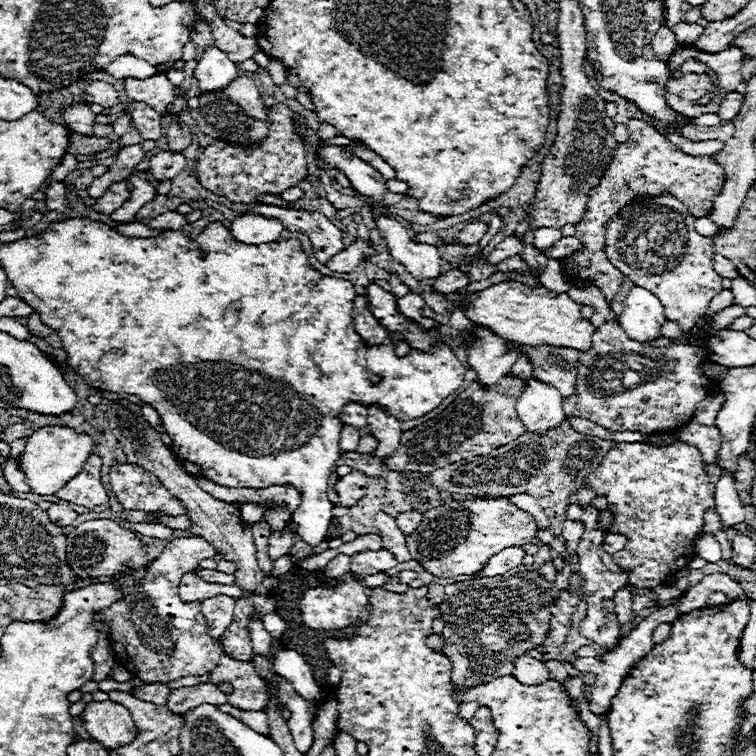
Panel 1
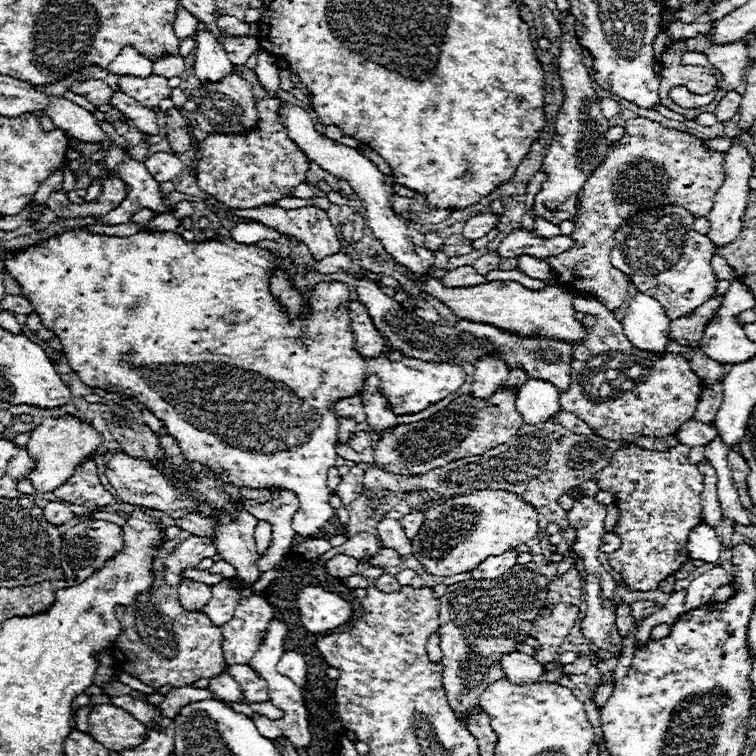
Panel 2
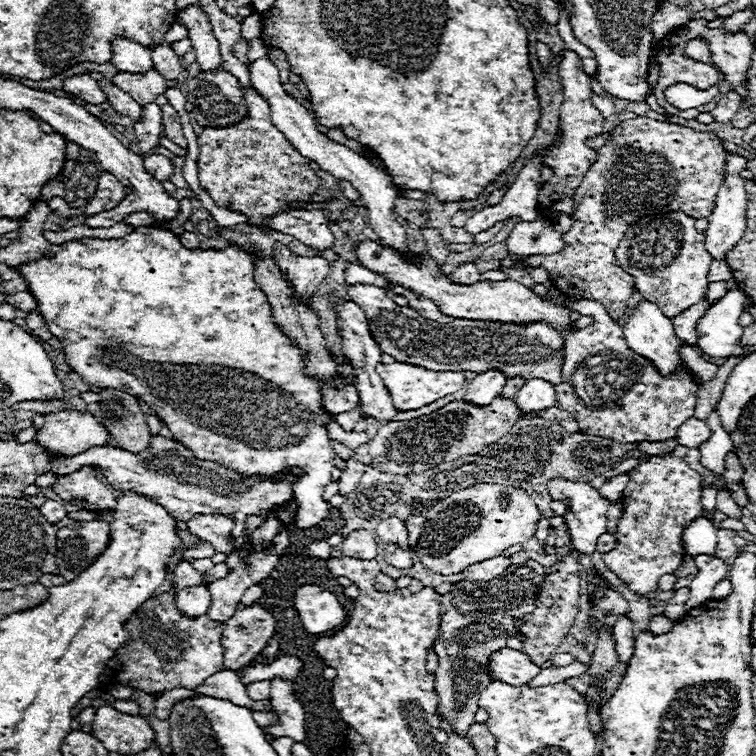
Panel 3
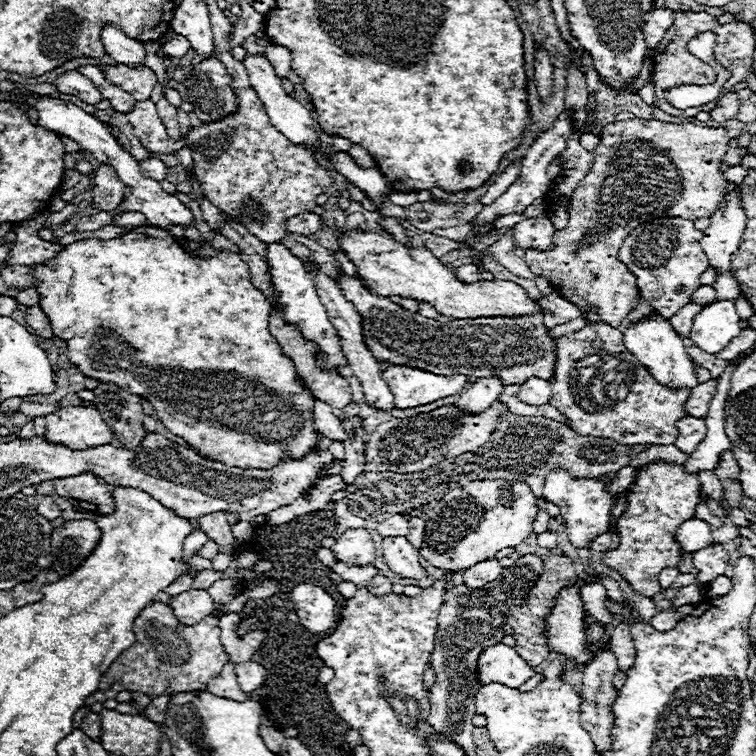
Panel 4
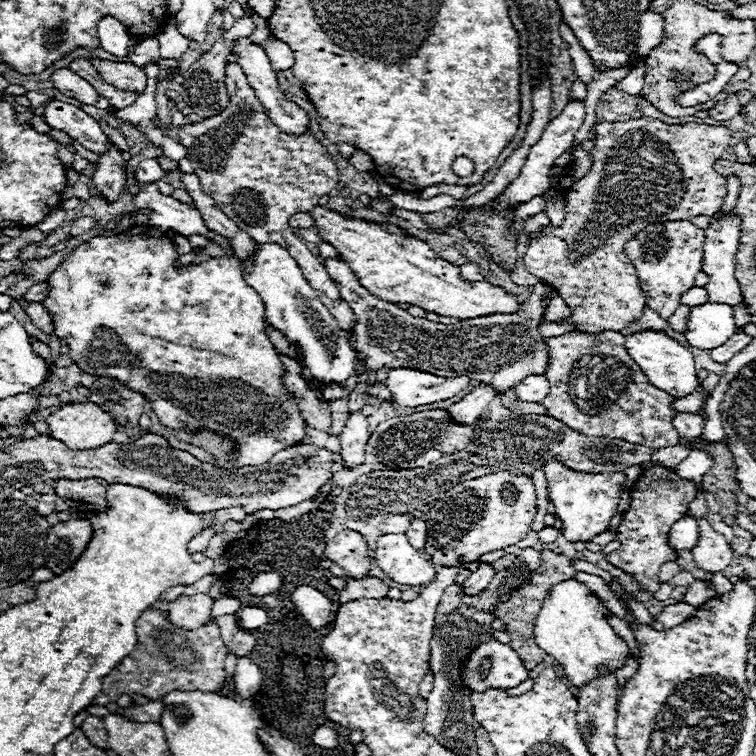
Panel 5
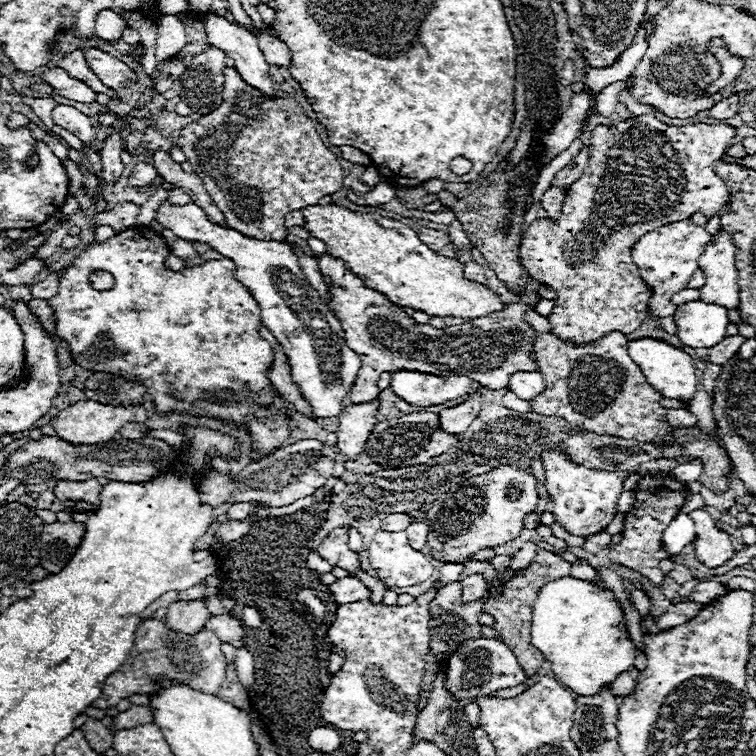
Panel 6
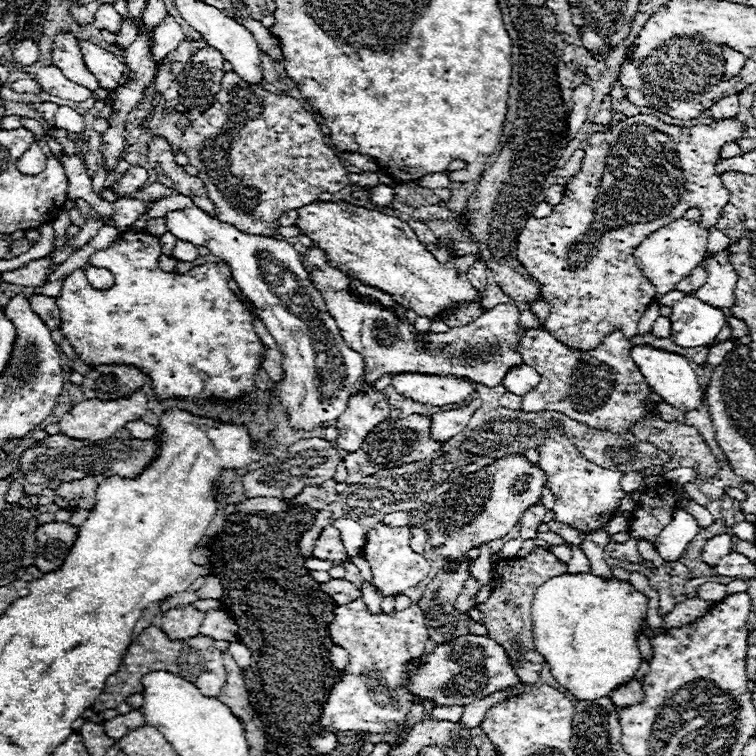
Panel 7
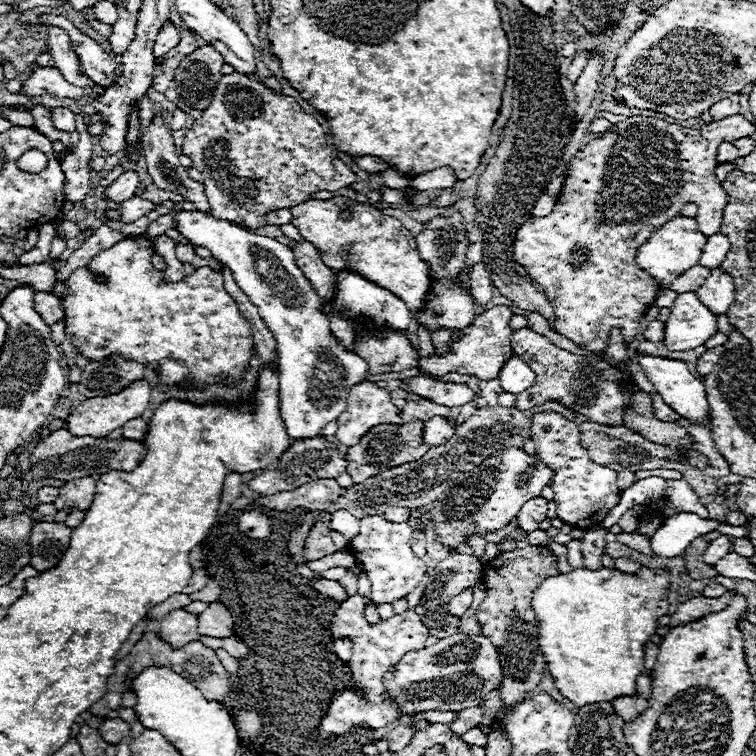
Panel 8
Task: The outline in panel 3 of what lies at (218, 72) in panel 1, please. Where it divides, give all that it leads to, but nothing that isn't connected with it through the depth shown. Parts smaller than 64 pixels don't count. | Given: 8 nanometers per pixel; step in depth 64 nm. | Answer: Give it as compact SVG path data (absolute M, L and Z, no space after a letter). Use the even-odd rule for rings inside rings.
M182 8L178 10L178 20L188 26L188 38L192 40L192 48L196 52L198 70L210 72L222 68L220 44L216 42L208 16L202 12L202 8Z

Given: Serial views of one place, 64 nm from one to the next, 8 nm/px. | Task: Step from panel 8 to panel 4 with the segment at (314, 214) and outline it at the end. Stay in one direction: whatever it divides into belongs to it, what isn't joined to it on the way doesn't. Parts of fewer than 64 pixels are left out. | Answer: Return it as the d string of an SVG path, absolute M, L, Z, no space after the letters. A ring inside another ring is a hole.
M356 232L350 236L342 236L342 250L356 264L362 278L366 278L364 286L384 296L402 296L414 298L422 302L430 302L442 316L450 316L456 320L464 318L494 318L494 316L528 316L542 312L542 306L530 300L528 292L516 284L506 280L480 280L474 284L460 282L452 270L448 270L428 248L404 248L400 242L392 238L388 232L370 234Z

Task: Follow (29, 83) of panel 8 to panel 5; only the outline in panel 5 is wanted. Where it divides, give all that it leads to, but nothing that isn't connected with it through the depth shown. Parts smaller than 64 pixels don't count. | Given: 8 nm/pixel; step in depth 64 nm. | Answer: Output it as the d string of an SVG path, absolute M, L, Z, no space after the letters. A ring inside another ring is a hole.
M68 68L56 70L52 74L52 82L58 88L58 92L62 92L64 96L76 98L82 104L96 104L98 98L100 98L90 82L86 82L78 74L72 74L72 70L68 70Z

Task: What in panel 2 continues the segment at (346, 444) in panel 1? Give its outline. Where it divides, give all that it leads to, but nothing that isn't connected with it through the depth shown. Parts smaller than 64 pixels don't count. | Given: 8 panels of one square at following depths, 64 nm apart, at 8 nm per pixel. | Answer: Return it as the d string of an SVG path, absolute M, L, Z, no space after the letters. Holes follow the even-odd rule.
M338 418L338 422L340 422L340 444L348 444L348 440L358 432L356 430L356 422L352 422L352 420L346 420L346 418Z

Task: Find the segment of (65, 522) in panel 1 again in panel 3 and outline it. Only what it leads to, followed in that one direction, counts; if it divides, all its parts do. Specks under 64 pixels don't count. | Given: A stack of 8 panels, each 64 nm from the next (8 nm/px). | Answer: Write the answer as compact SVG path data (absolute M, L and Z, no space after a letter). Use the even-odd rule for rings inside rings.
M46 500L42 506L40 506L40 512L44 514L44 518L48 518L48 522L56 524L60 520L64 520L68 516L68 510L60 504L60 502L54 502L54 500Z

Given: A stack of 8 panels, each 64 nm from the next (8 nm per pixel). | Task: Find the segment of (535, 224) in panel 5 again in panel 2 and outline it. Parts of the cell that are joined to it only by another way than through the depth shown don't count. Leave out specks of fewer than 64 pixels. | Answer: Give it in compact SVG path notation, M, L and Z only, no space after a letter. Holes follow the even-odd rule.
M522 228L510 232L498 246L500 258L516 258L520 254L530 254L538 258L558 256L574 246L574 240L570 236L554 236L550 240L542 240L536 234L530 234Z

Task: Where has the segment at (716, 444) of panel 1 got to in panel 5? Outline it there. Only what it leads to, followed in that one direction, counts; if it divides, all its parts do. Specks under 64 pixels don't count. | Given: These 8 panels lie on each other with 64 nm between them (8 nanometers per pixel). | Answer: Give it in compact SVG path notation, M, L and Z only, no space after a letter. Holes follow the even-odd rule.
M678 414L672 422L680 434L680 442L686 446L690 446L704 432L704 418L696 414Z

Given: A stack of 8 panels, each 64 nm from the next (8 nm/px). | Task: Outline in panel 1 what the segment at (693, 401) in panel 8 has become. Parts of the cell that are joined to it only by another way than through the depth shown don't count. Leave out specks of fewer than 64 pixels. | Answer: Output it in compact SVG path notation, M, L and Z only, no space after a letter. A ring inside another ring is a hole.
M632 286L630 294L624 300L624 310L620 314L620 326L624 328L624 332L638 342L648 342L650 338L658 338L660 334L660 326L666 322L664 316L664 306L660 304L660 300L650 292L644 290L642 286Z

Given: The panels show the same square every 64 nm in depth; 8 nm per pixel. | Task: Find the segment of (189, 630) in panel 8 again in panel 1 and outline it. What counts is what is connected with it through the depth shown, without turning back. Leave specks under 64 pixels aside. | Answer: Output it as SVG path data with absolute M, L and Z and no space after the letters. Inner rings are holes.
M192 570L182 576L180 582L180 598L184 602L202 602L216 594L228 594L232 598L240 598L240 590L234 584L210 584L198 576L198 570Z

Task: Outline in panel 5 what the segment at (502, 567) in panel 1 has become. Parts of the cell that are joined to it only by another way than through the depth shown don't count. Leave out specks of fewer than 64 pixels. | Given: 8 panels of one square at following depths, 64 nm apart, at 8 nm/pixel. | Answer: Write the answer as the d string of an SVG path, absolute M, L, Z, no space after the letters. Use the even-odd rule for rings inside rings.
M480 562L480 566L478 566L478 568L466 578L466 582L462 584L464 590L466 590L466 594L474 596L474 594L482 592L482 590L490 584L490 580L492 580L494 574L496 574L496 570L492 568L492 564L488 564L488 562Z

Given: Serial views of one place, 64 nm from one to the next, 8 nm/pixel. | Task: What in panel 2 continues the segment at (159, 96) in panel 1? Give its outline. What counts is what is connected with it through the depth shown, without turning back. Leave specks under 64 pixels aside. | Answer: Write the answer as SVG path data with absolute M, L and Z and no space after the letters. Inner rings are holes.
M152 74L148 78L138 78L138 76L120 76L118 80L120 90L132 98L136 98L138 102L142 102L148 108L160 106L160 100L170 98L170 86L168 86L168 78Z

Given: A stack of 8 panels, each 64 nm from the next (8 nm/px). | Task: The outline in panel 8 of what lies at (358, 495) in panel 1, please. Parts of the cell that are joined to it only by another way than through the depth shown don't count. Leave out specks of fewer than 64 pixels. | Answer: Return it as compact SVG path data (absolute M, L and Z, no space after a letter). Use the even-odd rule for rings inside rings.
M364 380L352 386L348 394L348 406L336 420L336 440L340 444L354 446L360 438L378 424L402 424L398 408L392 404L390 394L378 388L374 382Z

